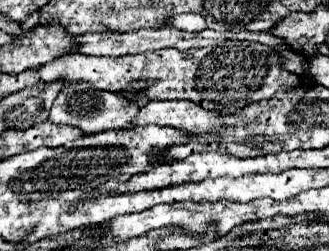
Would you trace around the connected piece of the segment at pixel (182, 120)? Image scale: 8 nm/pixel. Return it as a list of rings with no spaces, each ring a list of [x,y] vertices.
[[[171,100],[171,102],[149,102],[141,108],[129,128],[135,126],[171,126],[187,134],[217,132],[223,126],[223,116],[207,112],[189,100]]]

